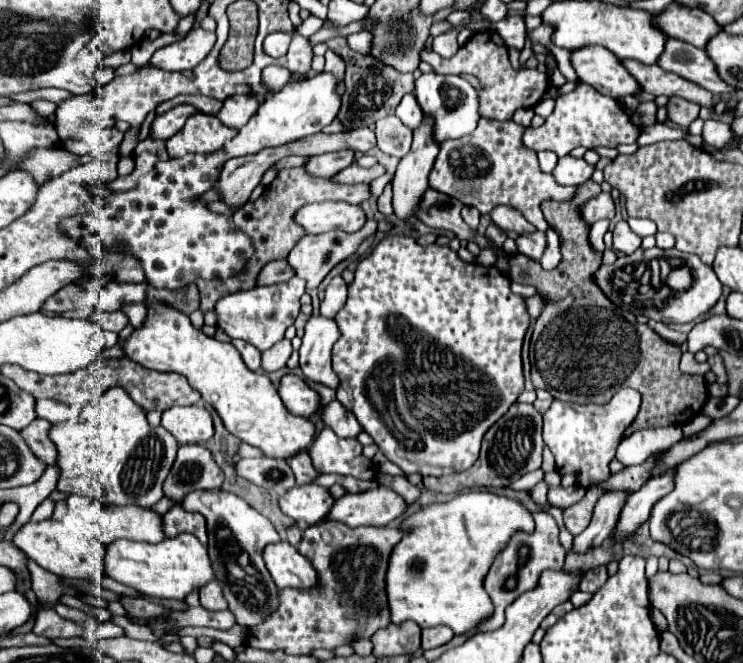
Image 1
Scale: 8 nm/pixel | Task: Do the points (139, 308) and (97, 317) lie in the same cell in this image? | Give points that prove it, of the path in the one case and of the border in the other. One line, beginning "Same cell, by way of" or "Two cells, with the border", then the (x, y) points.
Two cells, with the border (121, 310), (122, 313), (125, 313), (126, 317), (128, 317), (129, 323)

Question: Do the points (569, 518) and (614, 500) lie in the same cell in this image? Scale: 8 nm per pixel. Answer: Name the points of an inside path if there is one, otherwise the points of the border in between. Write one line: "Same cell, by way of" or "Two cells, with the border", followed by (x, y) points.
Two cells, with the border (575, 536), (578, 536), (588, 527), (592, 520), (596, 503), (600, 500), (600, 497), (609, 493), (609, 490)

